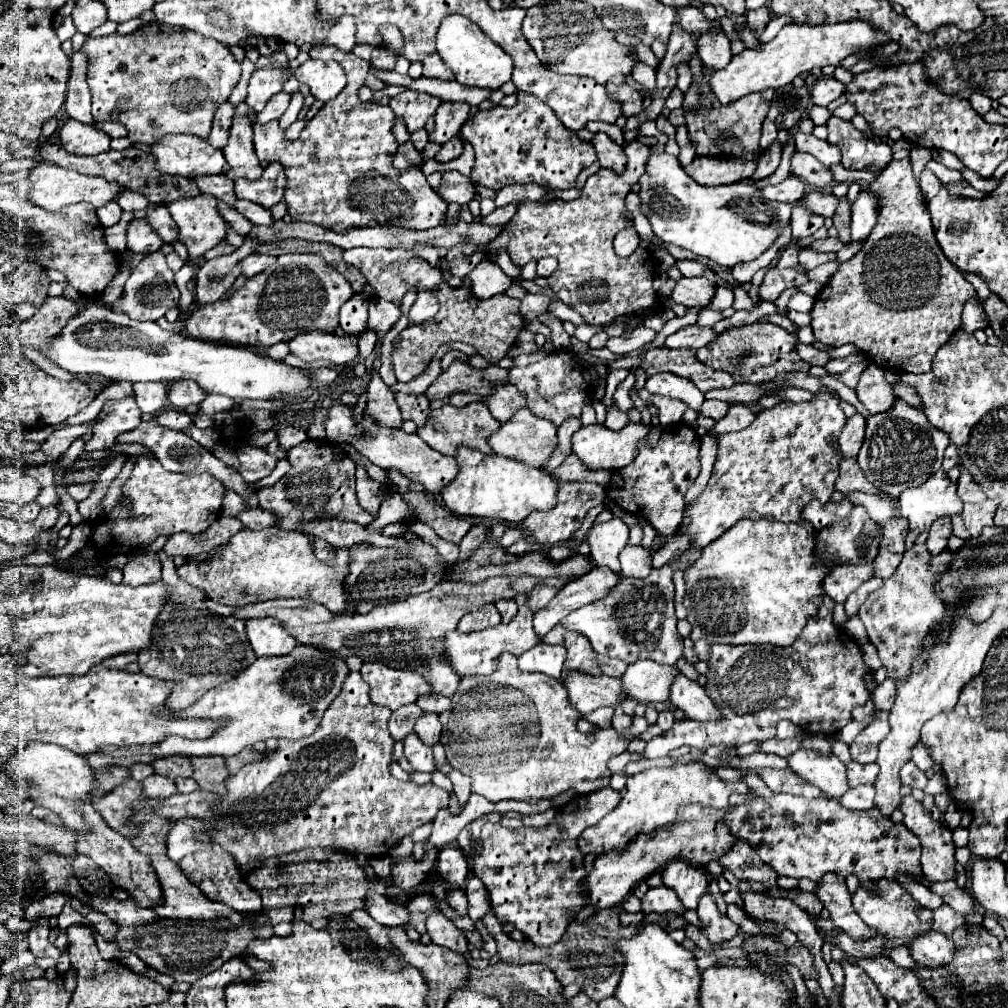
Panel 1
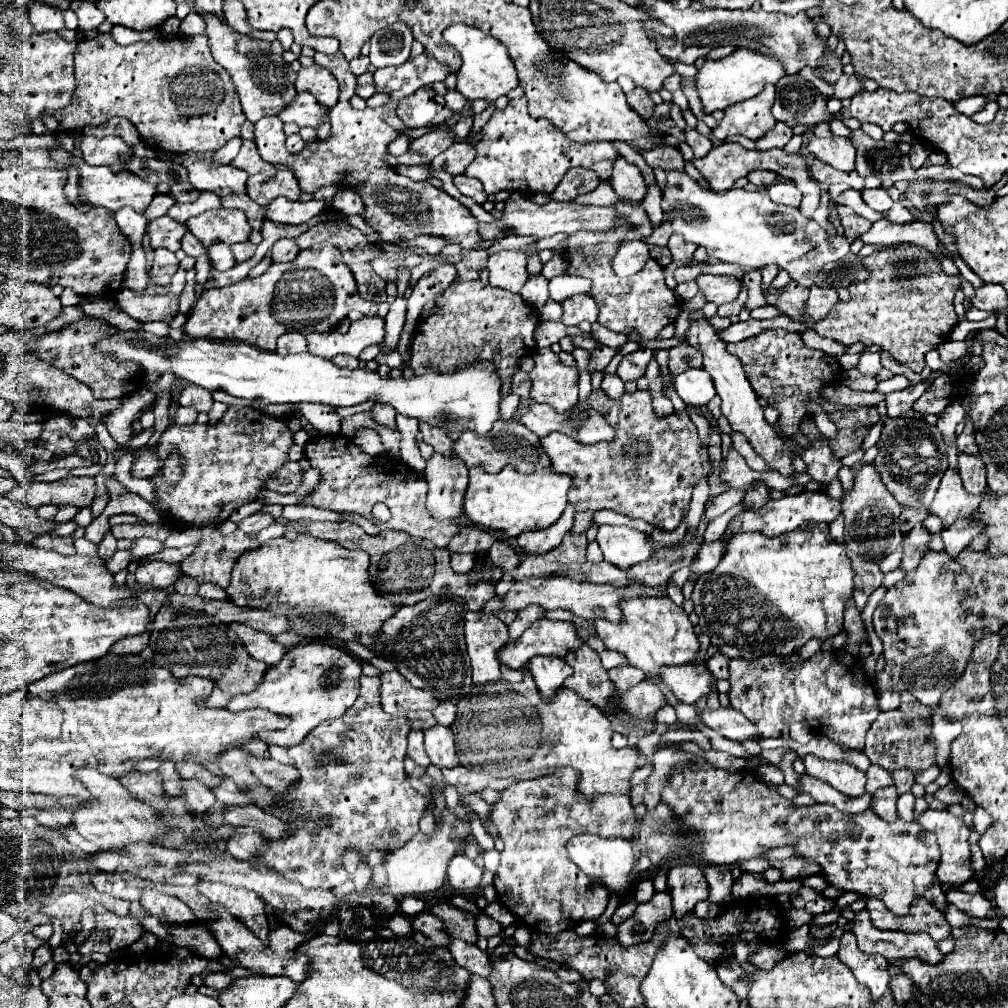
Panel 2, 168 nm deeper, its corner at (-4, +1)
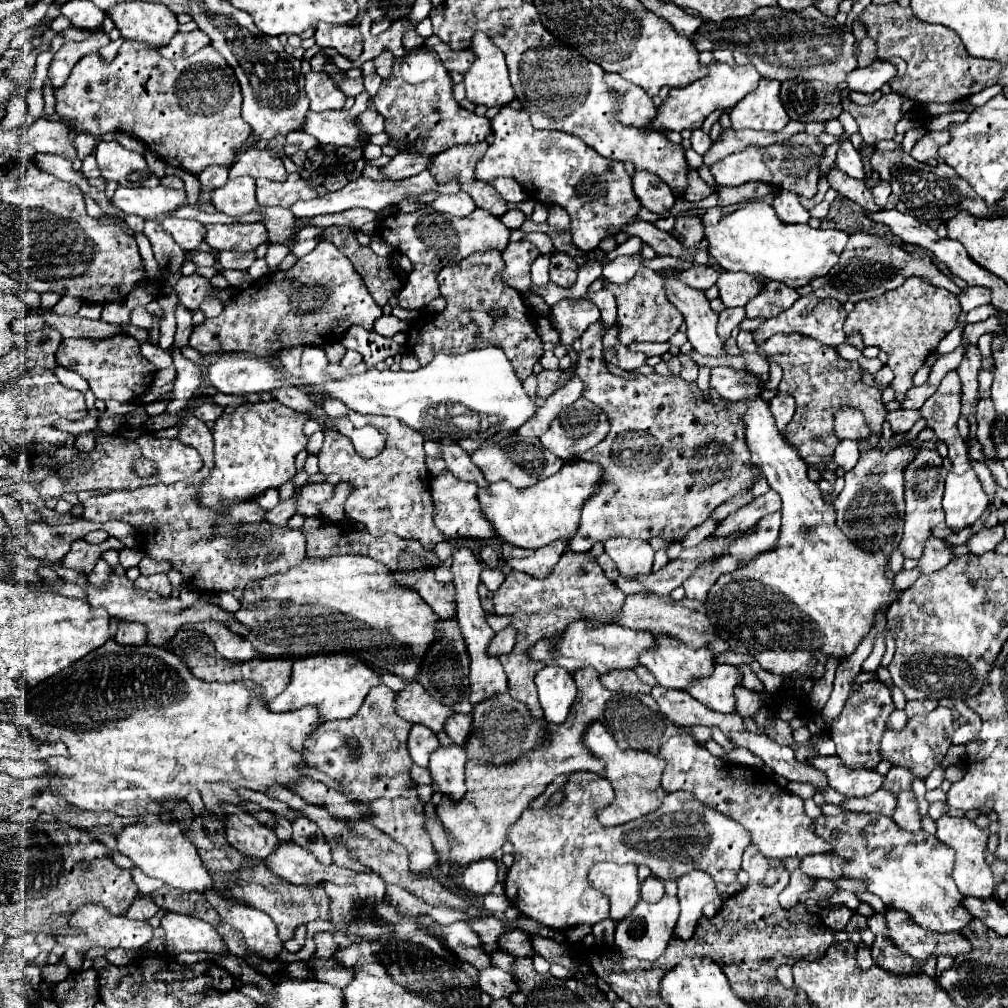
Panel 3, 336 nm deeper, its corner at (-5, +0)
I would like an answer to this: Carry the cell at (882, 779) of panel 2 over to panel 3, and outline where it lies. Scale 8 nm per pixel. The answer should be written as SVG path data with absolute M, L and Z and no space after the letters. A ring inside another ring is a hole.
M892 767L882 783L882 789L890 791L890 793L898 793L898 791L908 791L910 783L912 783L914 775L906 769L906 767Z

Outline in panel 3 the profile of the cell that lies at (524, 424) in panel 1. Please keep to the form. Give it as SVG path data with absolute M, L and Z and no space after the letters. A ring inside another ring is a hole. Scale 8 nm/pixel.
M594 323L582 333L582 355L576 365L576 373L584 379L584 393L588 399L610 413L610 433L594 449L578 453L578 459L598 463L602 467L602 481L580 511L580 525L570 539L570 549L586 551L596 541L606 541L612 535L634 537L650 541L652 537L680 539L690 529L708 519L712 509L720 503L744 493L754 479L750 469L750 453L744 441L744 429L740 415L744 413L742 401L728 401L726 409L718 409L712 401L702 399L698 387L686 385L680 377L660 377L656 373L634 381L612 375L602 361L602 323Z

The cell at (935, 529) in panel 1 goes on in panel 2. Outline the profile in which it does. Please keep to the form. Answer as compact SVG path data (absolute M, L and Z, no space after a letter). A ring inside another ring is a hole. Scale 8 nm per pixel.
M957 520L953 528L947 528L941 532L941 538L945 542L945 552L949 556L959 556L973 540L983 532L985 524L979 520Z

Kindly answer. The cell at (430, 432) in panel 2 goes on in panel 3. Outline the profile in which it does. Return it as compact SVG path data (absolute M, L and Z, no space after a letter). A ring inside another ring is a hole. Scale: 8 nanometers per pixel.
M460 445L440 447L440 451L450 473L454 473L462 481L474 481L480 487L488 487L488 481L482 477L482 471L472 463L470 455Z

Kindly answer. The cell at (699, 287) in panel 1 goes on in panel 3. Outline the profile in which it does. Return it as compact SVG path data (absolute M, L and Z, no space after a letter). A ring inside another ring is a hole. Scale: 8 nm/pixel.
M722 271L716 287L726 307L744 307L760 291L762 285L754 279L754 275Z

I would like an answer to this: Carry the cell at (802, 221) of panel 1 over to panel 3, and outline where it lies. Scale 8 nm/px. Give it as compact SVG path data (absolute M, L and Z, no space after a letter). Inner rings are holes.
M800 133L800 137L794 137L788 143L778 143L770 147L756 147L750 145L744 151L732 153L718 163L710 165L710 173L720 187L736 187L748 181L766 181L770 185L794 191L802 197L814 197L818 191L818 179L820 179L820 161L822 161L824 147L818 143L816 137Z

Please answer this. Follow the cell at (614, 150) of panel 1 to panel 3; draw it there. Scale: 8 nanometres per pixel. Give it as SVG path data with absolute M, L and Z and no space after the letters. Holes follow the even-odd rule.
M634 171L632 187L634 187L634 195L646 209L658 213L660 217L670 217L668 209L674 205L674 193L664 181L658 181L654 173Z

